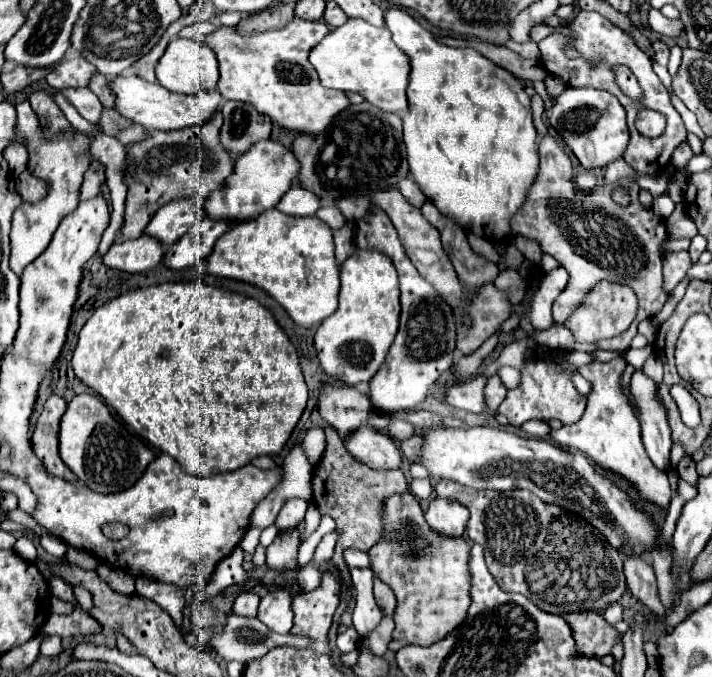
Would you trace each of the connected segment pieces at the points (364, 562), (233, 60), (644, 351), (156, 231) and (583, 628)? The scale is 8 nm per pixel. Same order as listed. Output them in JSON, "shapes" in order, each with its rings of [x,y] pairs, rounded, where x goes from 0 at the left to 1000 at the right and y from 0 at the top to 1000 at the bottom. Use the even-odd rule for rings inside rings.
{"shapes":[[[[486,812],[483,815],[483,824],[492,836],[503,836],[503,839],[522,839],[522,830],[520,830],[520,821],[517,815],[508,815],[508,812]]],[[[413,24],[393,44],[337,53],[331,38],[306,38],[298,50],[281,53],[278,59],[298,71],[309,92],[306,136],[312,136],[315,145],[348,151],[404,192],[447,198],[492,154],[480,133],[461,133],[449,127],[447,109],[433,89],[438,68],[452,62],[461,47],[463,44],[452,30],[438,32]]],[[[913,511],[899,514],[899,517],[888,517],[888,514],[885,514],[885,517],[879,520],[879,529],[876,529],[876,532],[879,532],[885,541],[890,541],[893,547],[899,547],[902,538],[907,535],[907,529],[910,529],[913,523],[916,523],[916,514],[913,514]]],[[[256,292],[230,301],[205,334],[205,346],[228,355],[230,363],[242,363],[250,352],[256,352],[270,331],[287,322],[287,295],[284,292]]],[[[803,904],[789,913],[801,919],[812,963],[834,972],[846,972],[848,966],[857,966],[857,957],[862,954],[868,934],[846,913],[846,907]]]]}

